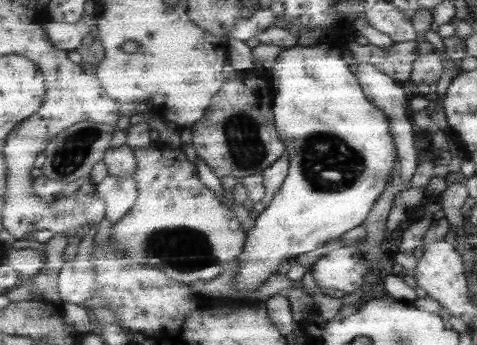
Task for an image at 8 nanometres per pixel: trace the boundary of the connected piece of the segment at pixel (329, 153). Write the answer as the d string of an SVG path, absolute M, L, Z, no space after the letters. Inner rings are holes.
M326 39L314 47L284 49L270 71L274 75L272 85L276 89L276 129L290 155L290 175L286 177L272 205L248 231L246 249L240 257L240 273L236 277L236 291L242 293L244 299L252 299L250 295L260 291L272 275L278 275L278 267L284 263L294 265L298 255L310 253L324 243L342 237L350 229L364 225L370 217L372 205L386 195L386 187L390 187L390 179L394 177L392 171L398 171L400 161L398 141L394 141L394 131L390 131L394 129L394 121L390 121L380 107L374 107L372 99L368 99L368 95L362 91L356 71L344 59L342 47L338 47L332 39Z

